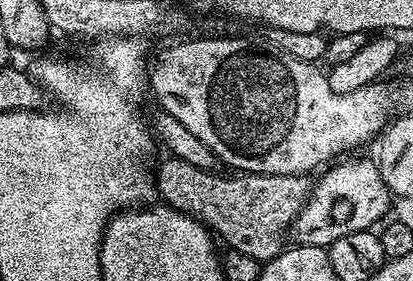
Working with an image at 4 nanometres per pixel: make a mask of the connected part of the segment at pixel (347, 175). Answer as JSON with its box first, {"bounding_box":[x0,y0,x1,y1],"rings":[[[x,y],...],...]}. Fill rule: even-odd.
{"bounding_box":[288,159,392,247],"rings":[[[350,159],[331,164],[321,174],[323,177],[318,182],[313,182],[304,207],[288,230],[289,236],[294,236],[293,240],[297,244],[328,247],[333,241],[340,239],[340,235],[352,235],[352,231],[361,229],[374,229],[383,220],[381,217],[389,211],[392,194],[384,183],[377,164],[373,160],[346,160]]]}

